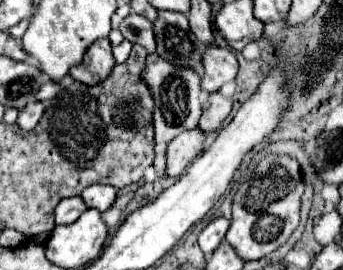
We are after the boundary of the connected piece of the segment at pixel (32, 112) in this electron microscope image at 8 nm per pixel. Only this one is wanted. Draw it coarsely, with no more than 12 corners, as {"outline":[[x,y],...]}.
{"outline":[[28,104],[16,118],[22,130],[34,130],[40,122],[44,104]]}

